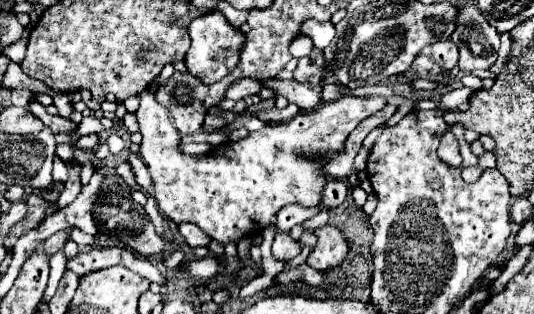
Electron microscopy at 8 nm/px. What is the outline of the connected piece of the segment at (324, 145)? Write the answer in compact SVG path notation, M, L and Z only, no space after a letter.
M144 91L136 113L142 133L140 155L152 175L158 209L172 223L194 223L222 245L238 243L242 237L258 235L258 227L274 225L278 211L288 203L316 207L322 201L322 189L328 179L320 159L314 157L340 153L354 127L384 105L384 99L344 95L322 105L322 109L298 113L288 123L266 125L240 141L228 141L206 155L192 157L178 149L180 133L172 125L168 109L156 101L154 93Z

